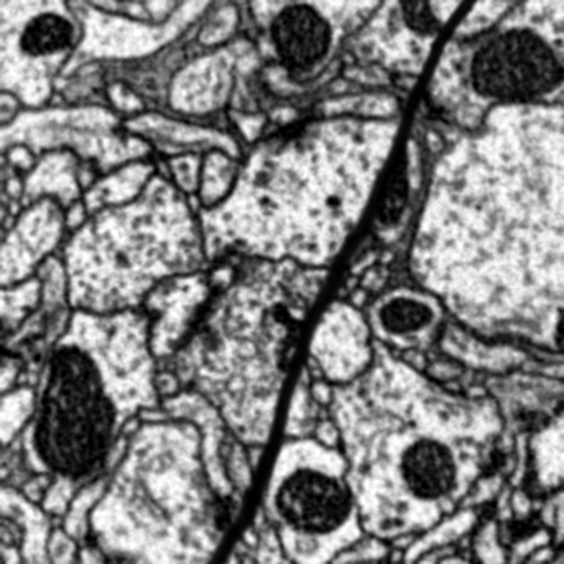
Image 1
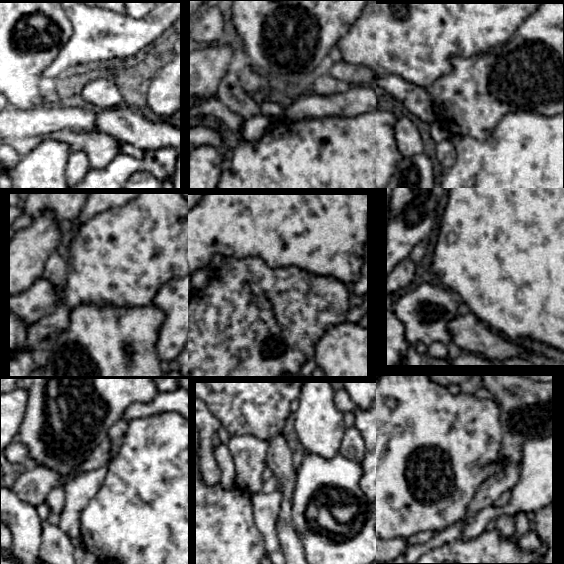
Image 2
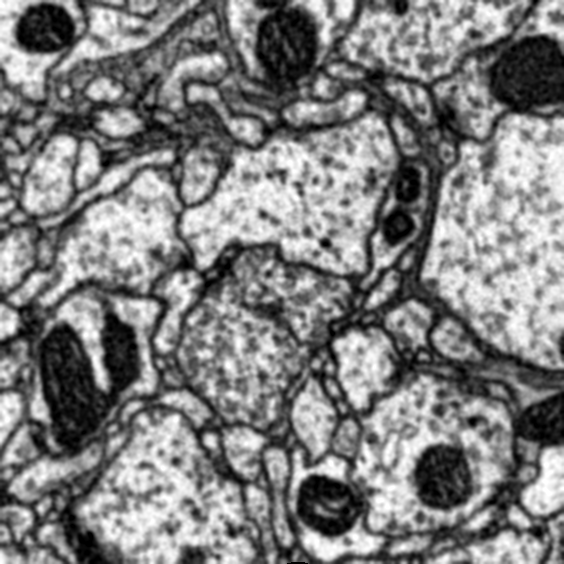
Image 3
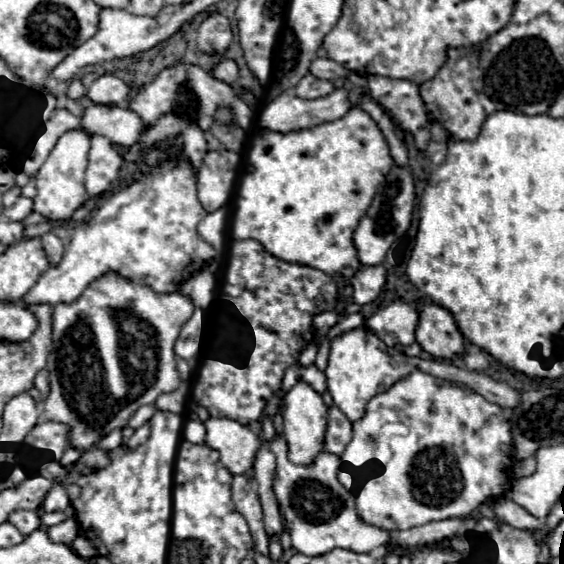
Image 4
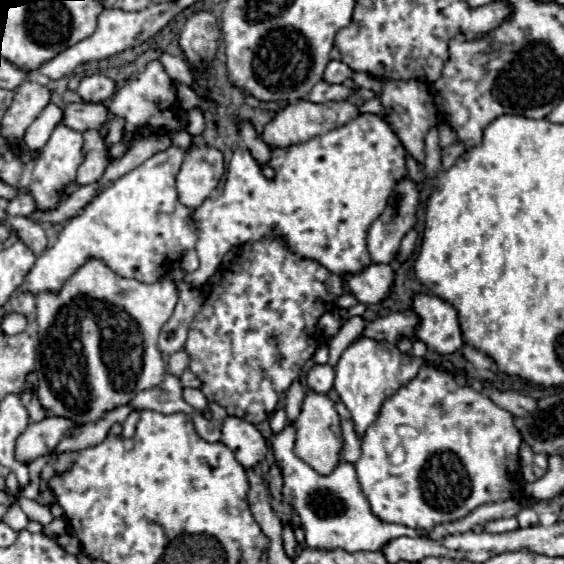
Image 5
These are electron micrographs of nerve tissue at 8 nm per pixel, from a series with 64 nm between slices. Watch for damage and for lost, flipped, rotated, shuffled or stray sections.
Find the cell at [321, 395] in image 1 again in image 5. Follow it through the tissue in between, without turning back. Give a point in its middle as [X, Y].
[321, 378]

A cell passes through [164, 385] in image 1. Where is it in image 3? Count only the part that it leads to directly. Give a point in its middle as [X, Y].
[171, 379]

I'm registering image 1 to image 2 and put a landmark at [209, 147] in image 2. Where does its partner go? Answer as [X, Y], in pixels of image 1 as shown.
[220, 152]

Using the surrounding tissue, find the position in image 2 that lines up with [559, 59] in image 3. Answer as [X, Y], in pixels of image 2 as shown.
[558, 62]

